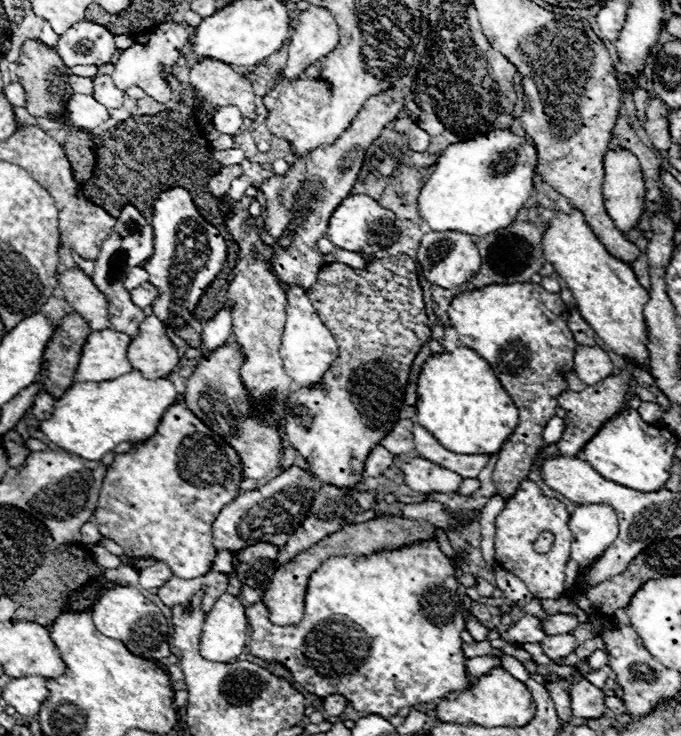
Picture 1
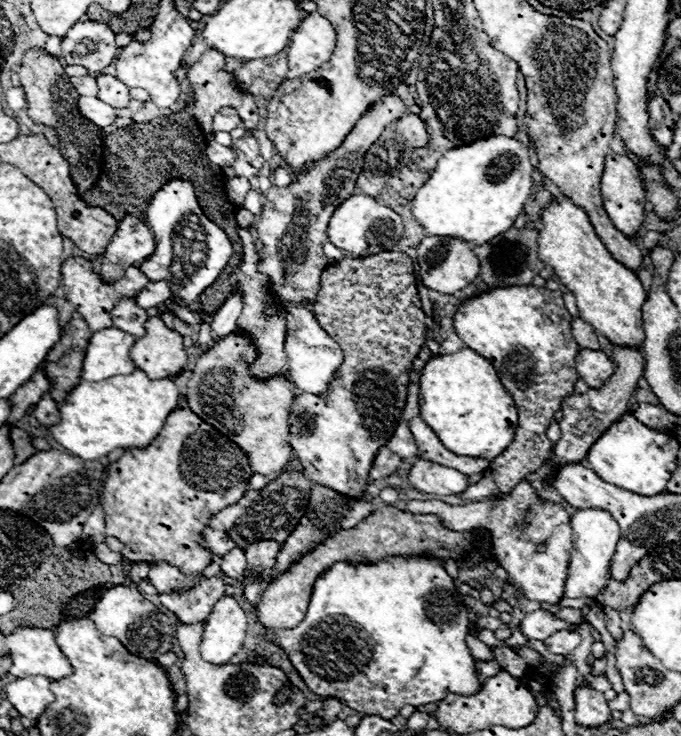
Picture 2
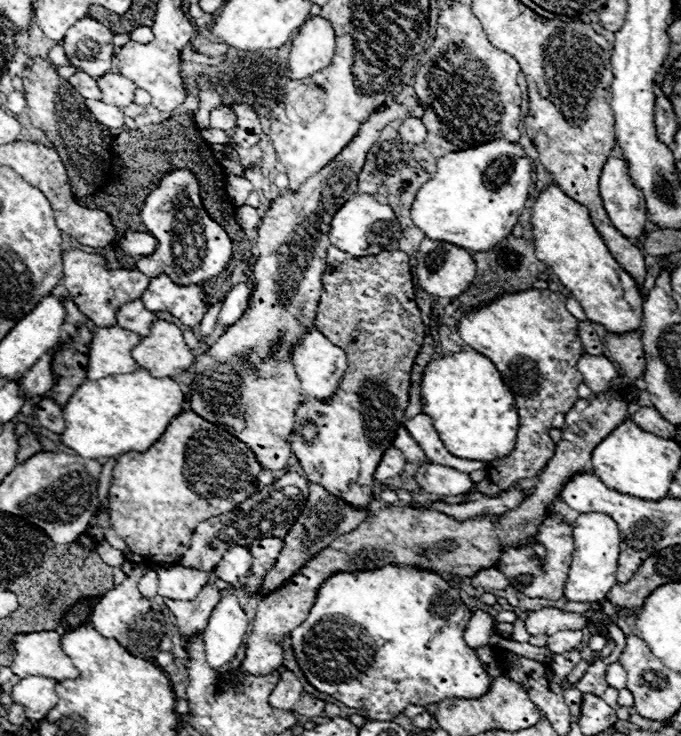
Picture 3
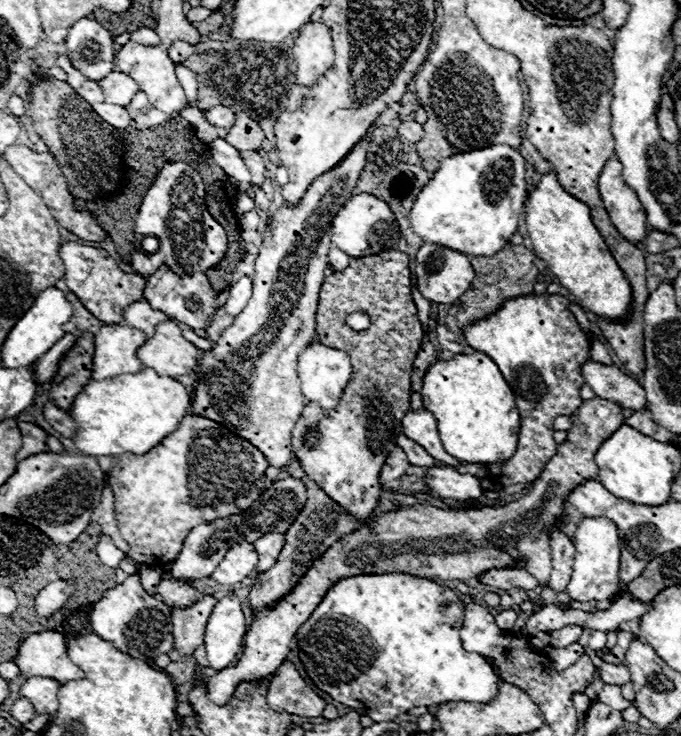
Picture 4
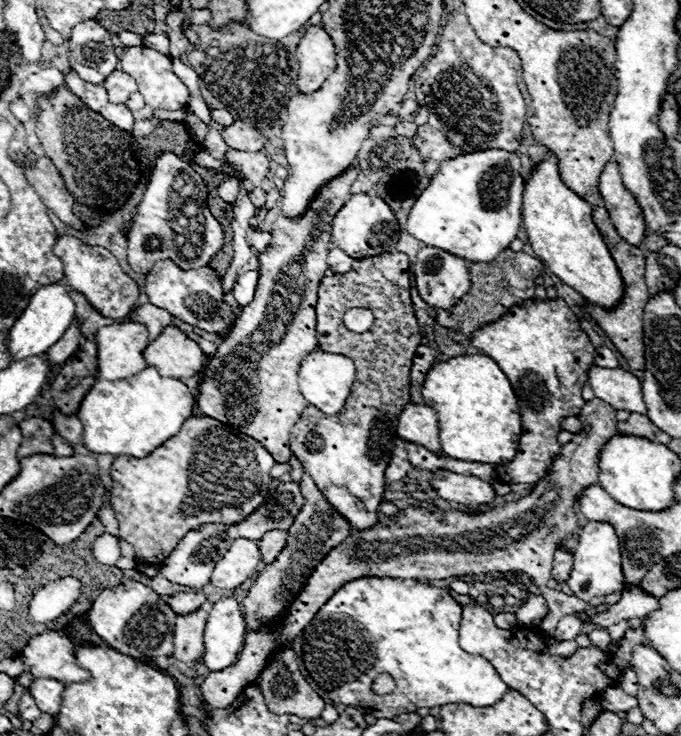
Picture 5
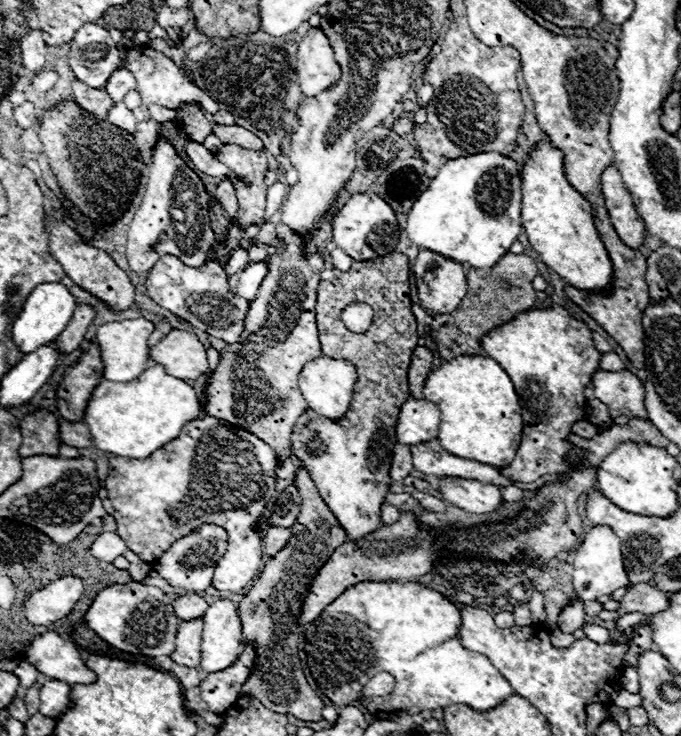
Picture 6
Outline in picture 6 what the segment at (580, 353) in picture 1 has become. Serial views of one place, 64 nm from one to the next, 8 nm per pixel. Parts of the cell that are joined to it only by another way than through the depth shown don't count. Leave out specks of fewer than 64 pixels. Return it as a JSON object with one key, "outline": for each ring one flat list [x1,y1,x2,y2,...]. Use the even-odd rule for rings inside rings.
{"outline":[[598,370,592,378,592,384,596,398,608,406,612,418,628,416,648,420,648,410,644,404,644,386,632,372]]}

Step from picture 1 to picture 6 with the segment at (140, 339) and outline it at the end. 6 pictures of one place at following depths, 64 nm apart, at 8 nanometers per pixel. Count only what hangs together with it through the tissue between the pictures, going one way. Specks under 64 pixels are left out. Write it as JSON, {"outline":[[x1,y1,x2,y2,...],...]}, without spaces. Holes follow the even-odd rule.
{"outline":[[170,330,168,336,150,348,150,358,162,364,170,376,182,380,196,380,208,374,206,348,194,332]]}

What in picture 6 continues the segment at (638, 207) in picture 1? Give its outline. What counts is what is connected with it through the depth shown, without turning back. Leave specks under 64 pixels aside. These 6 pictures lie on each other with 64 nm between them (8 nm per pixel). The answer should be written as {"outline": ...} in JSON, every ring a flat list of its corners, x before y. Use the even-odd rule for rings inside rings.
{"outline":[[608,166,602,172,600,184,606,200,606,210,610,214,610,222,616,228,620,240,624,240,624,244,628,244,630,248,638,250,644,244,646,228,644,228,644,220,638,216,632,204,632,196,624,186,618,168]]}

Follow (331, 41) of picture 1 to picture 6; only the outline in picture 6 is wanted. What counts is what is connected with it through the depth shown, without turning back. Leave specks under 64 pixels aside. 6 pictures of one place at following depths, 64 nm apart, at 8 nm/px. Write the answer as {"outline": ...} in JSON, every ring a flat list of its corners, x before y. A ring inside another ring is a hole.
{"outline":[[310,28,298,46,298,80,306,98,318,96,340,80,334,50,320,28]]}

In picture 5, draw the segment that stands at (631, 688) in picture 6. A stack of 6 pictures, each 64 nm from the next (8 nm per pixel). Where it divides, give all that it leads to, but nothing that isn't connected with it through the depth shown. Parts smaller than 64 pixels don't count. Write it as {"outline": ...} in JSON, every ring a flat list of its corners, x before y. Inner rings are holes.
{"outline":[[626,668,622,680,620,680,620,688,630,694,630,696,636,696,636,690,638,690,638,680,636,680,636,672,632,668]]}

